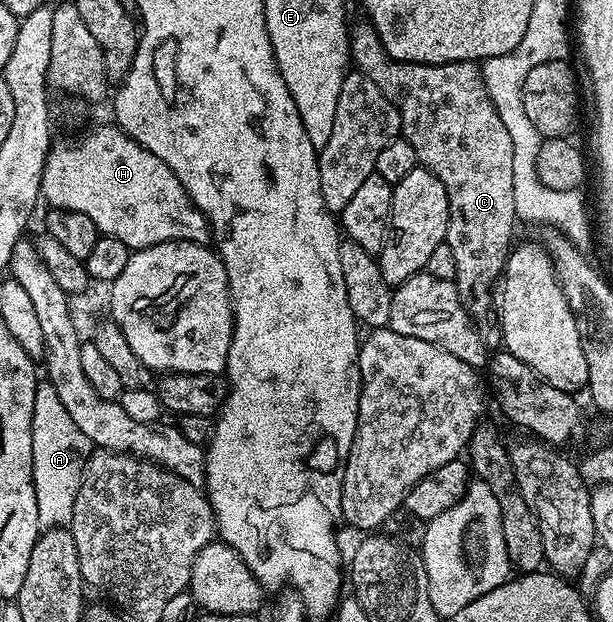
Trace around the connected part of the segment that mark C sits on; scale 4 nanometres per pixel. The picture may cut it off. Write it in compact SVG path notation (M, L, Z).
M366 21L354 24L350 32L350 58L354 66L369 77L389 97L403 121L402 138L408 139L417 153L419 163L433 172L445 185L449 197L449 225L446 243L453 249L457 273L453 280L467 314L479 330L488 349L503 347L503 325L497 310L497 284L504 278L507 256L513 250L511 234L517 216L513 201L513 137L505 129L501 117L483 80L478 62L474 63L398 63L381 45L375 28Z

